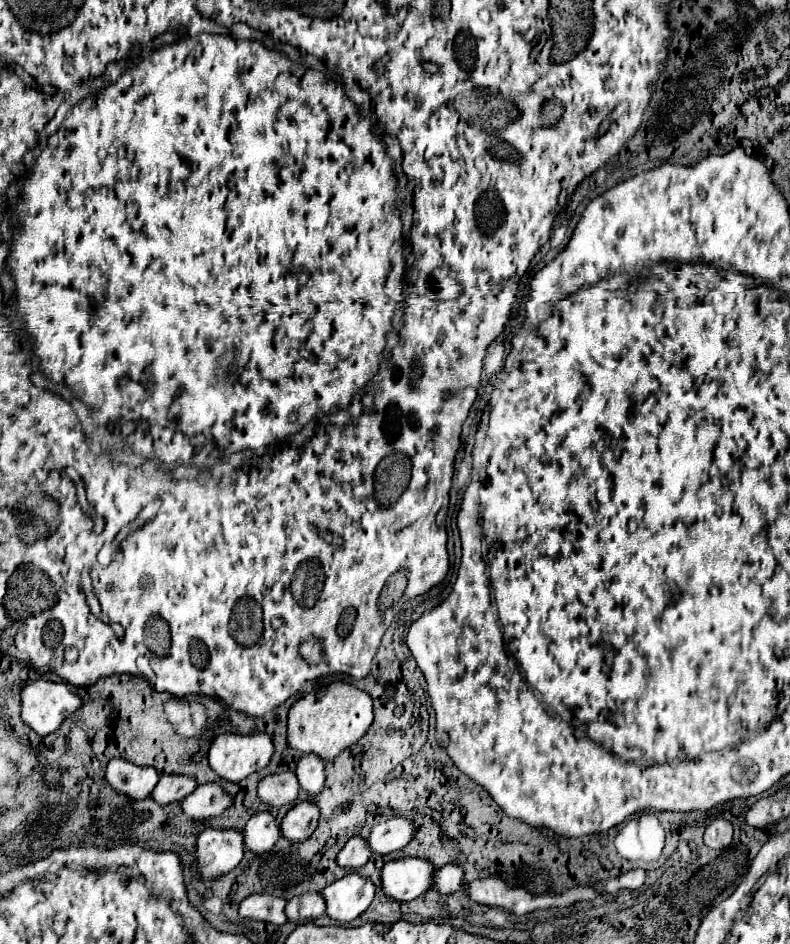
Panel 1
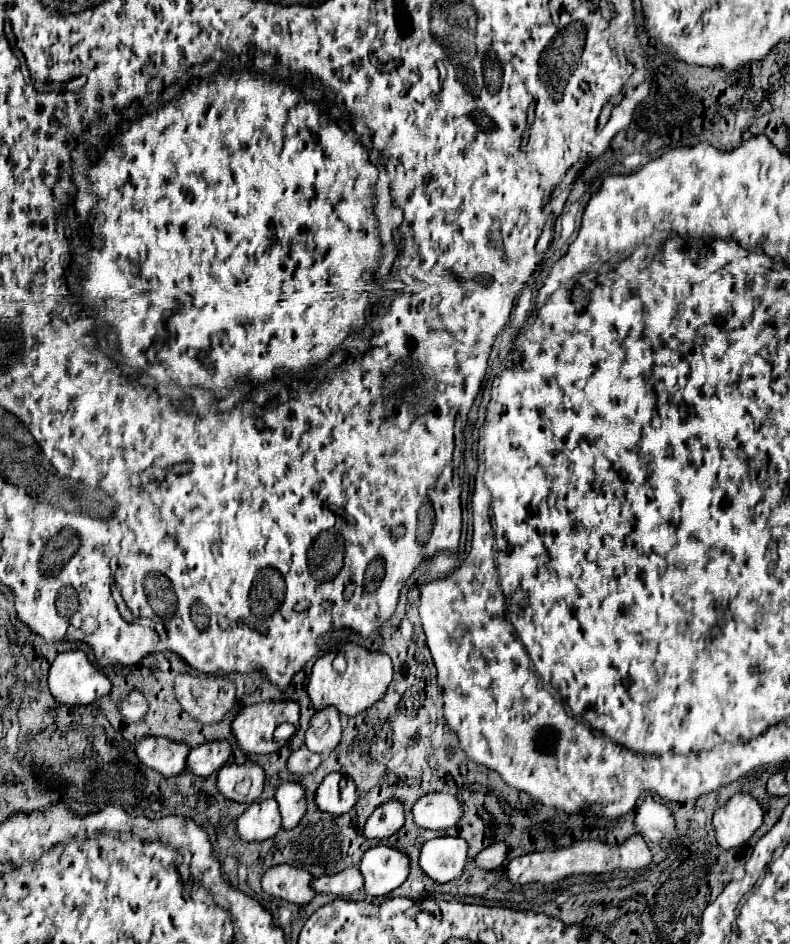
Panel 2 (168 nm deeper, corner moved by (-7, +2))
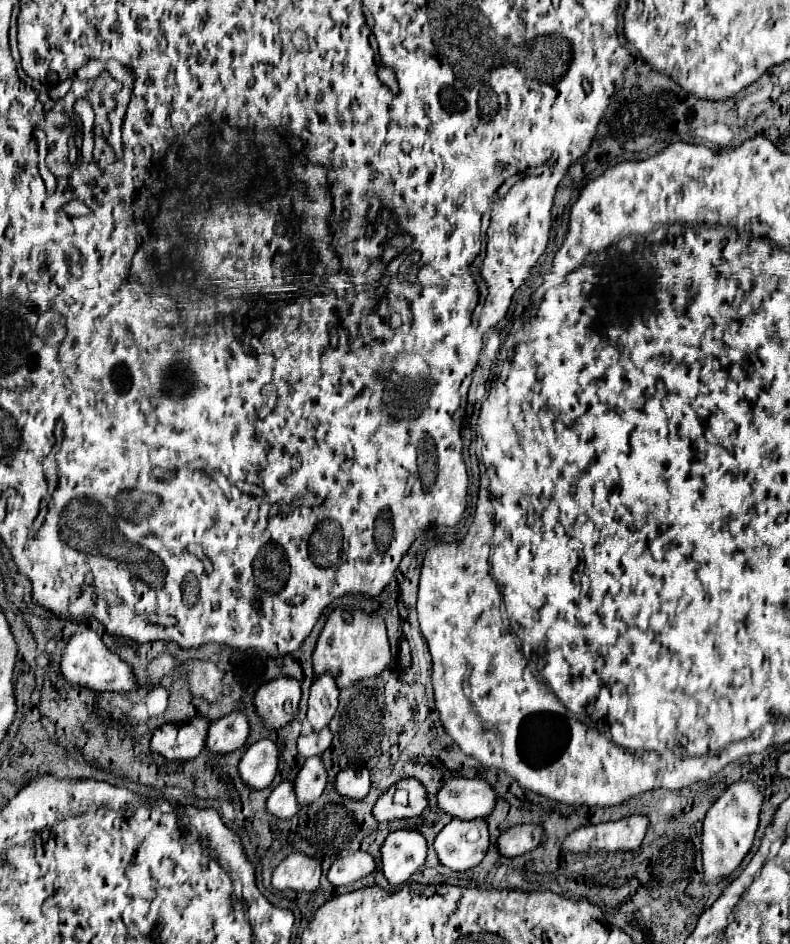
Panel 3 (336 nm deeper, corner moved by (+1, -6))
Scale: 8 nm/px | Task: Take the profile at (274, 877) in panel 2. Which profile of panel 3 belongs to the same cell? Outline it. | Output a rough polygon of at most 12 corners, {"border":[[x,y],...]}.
{"border":[[291,853],[273,873],[279,891],[315,891],[321,861]]}

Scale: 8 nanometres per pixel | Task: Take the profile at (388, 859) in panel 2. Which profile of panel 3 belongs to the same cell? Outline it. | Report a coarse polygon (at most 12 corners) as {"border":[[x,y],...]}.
{"border":[[393,831],[381,847],[389,885],[403,885],[425,865],[427,839]]}

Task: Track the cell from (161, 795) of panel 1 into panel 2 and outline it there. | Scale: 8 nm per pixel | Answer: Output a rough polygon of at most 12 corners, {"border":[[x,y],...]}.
{"border":[[229,741],[205,743],[187,755],[185,771],[207,779],[227,763]]}

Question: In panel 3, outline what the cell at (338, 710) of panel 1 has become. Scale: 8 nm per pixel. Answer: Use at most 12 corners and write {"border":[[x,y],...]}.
{"border":[[329,615],[313,653],[315,677],[345,689],[391,659],[385,619]]}

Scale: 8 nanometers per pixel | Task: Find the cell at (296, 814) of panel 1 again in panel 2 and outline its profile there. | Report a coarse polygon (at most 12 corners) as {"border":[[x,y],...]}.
{"border":[[339,773],[315,791],[317,811],[343,815],[357,801],[355,785]]}

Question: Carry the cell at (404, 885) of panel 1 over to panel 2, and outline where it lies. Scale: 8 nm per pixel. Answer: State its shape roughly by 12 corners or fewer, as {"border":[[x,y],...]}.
{"border":[[437,837],[419,851],[419,869],[435,883],[461,875],[467,843]]}

